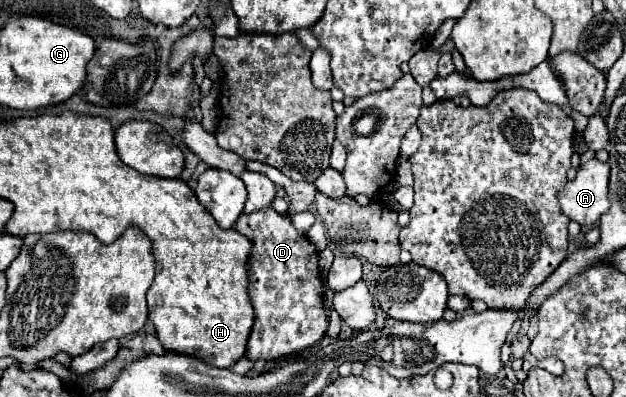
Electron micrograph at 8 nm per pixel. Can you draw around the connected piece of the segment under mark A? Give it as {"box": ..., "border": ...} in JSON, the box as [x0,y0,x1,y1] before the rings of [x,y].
{"box":[558,160,610,226],"border":[[[588,160],[580,166],[578,176],[558,192],[562,214],[580,226],[592,226],[610,206],[608,202],[610,166],[600,160]]]}

